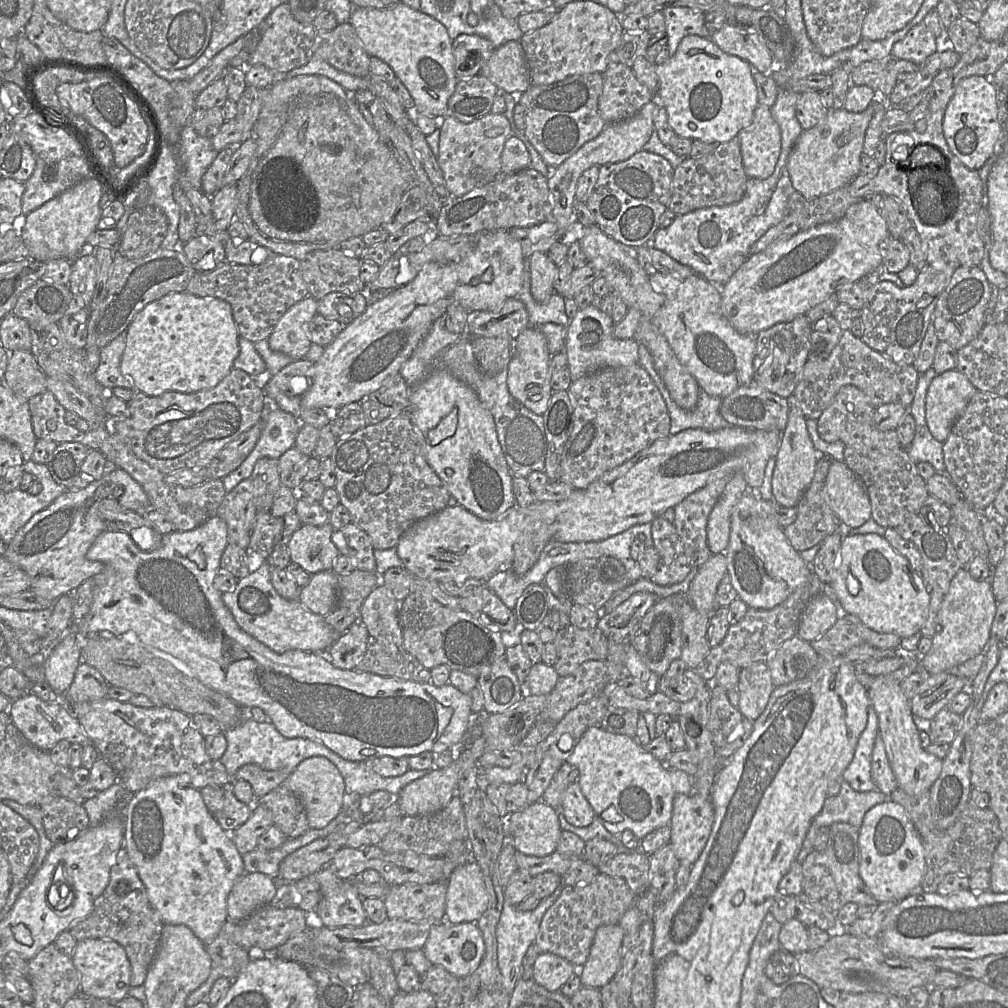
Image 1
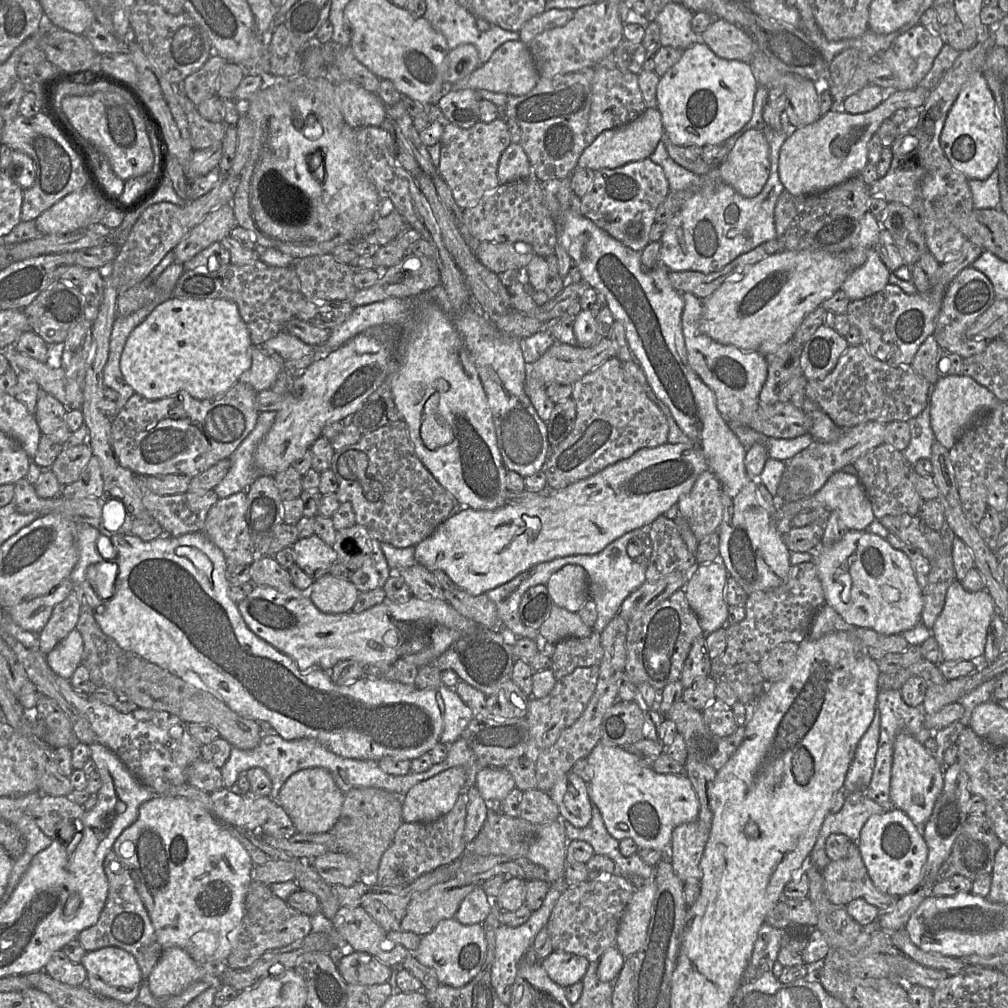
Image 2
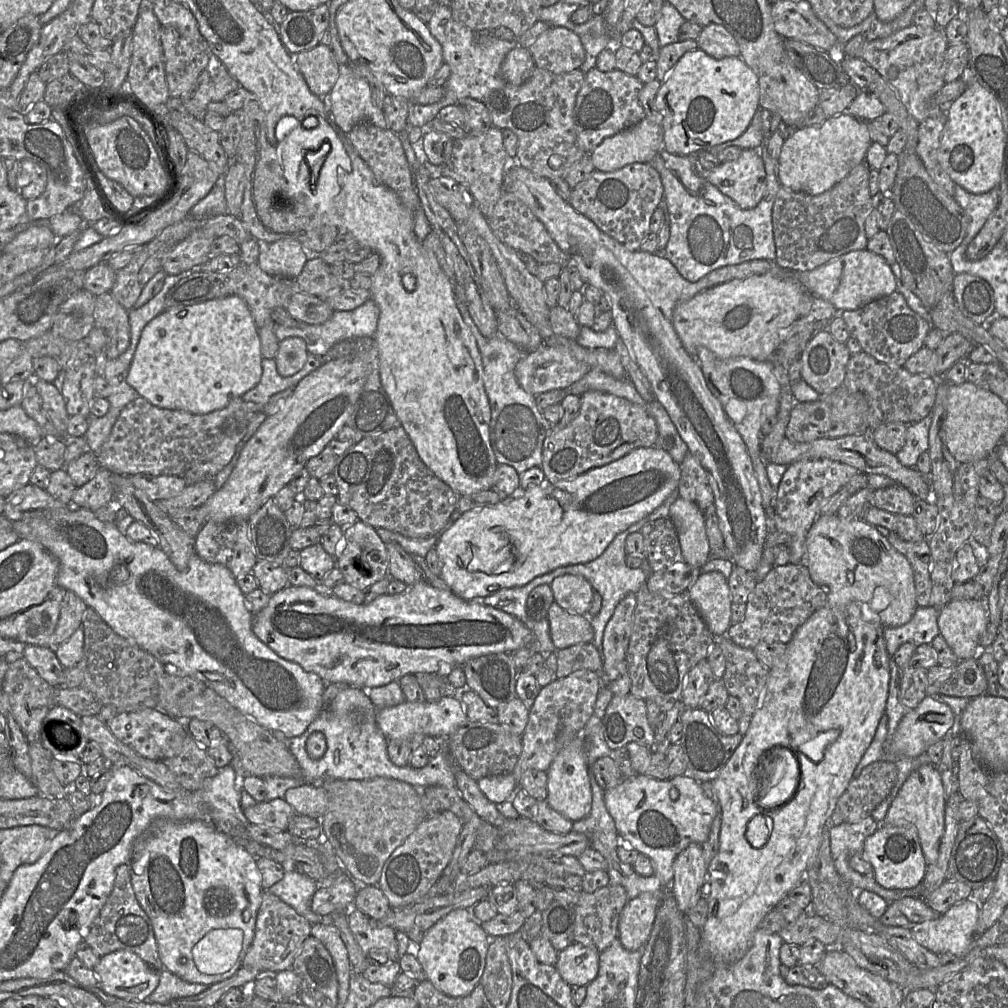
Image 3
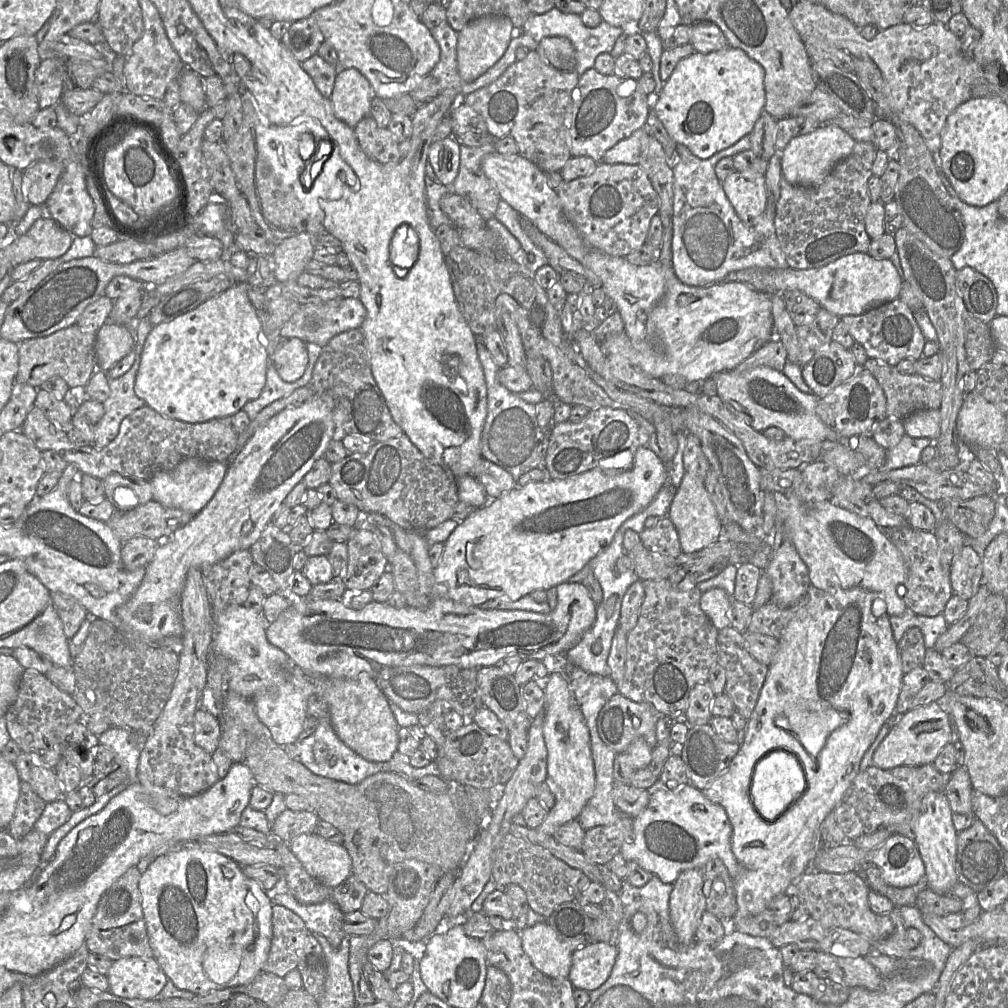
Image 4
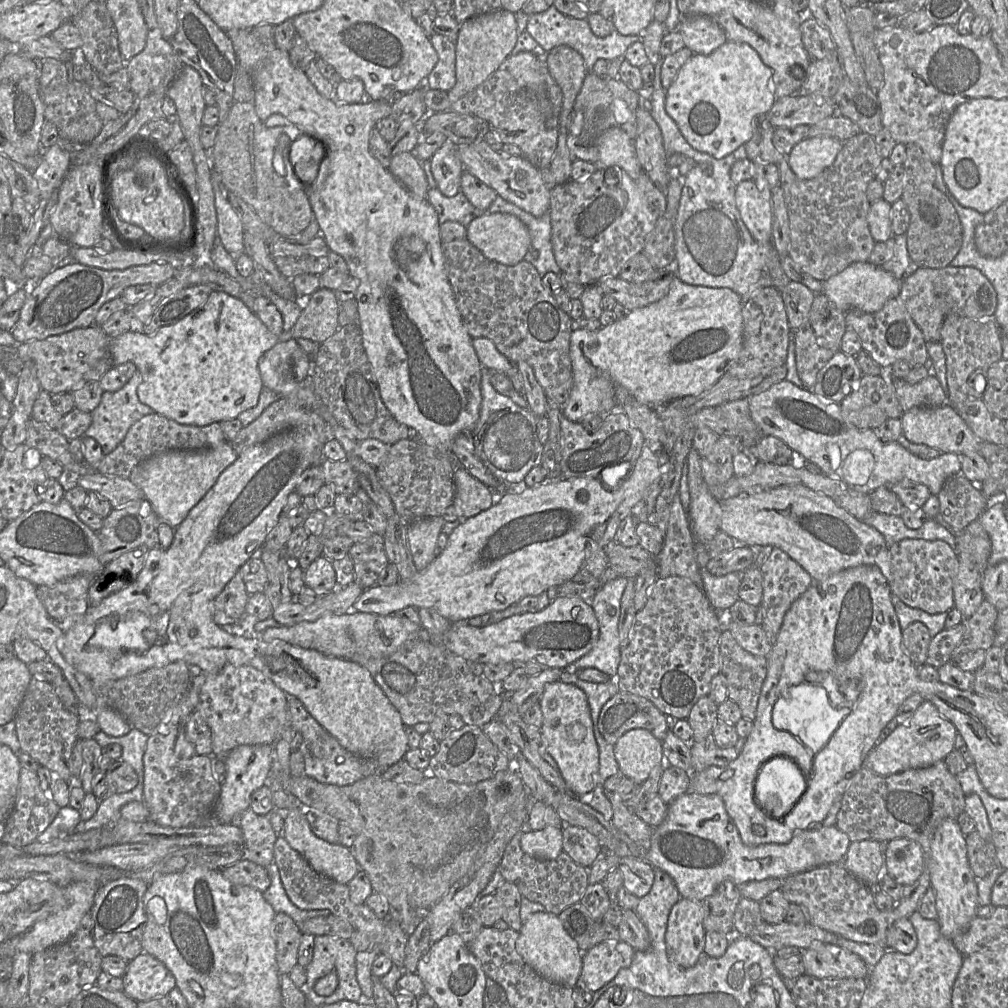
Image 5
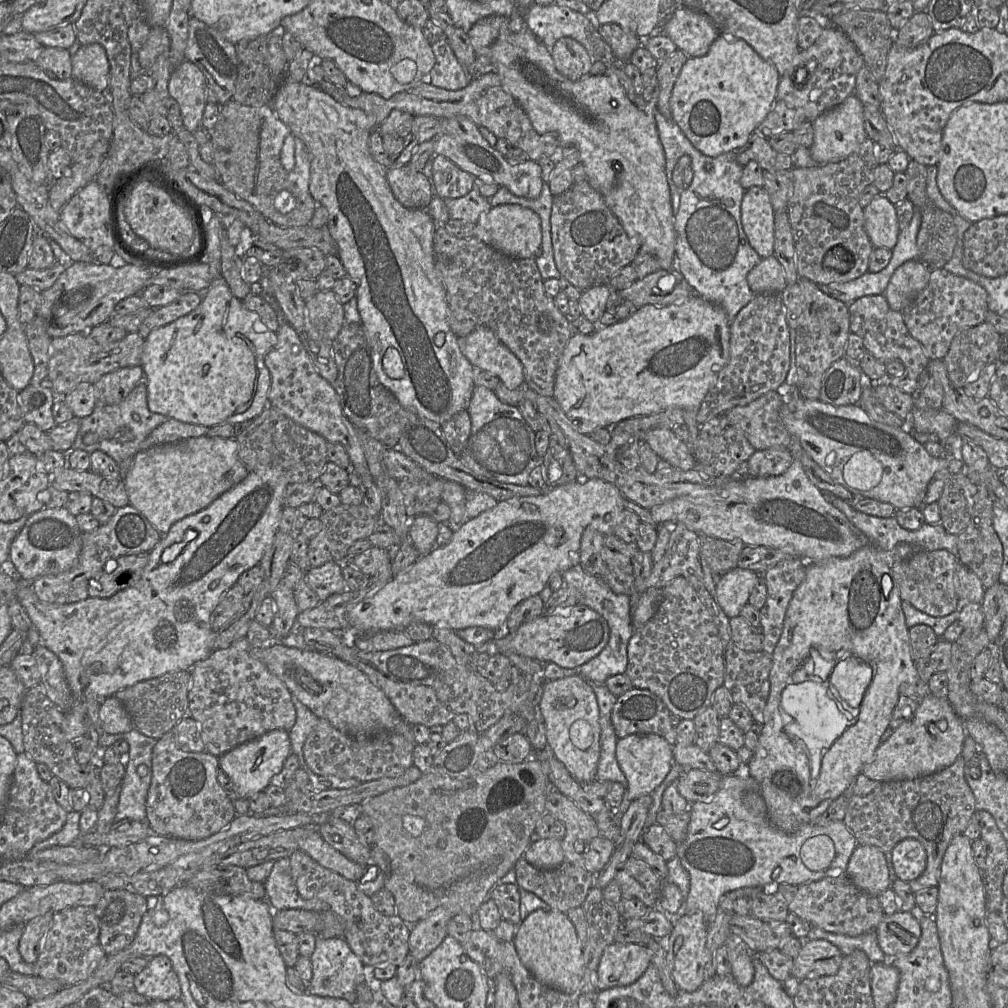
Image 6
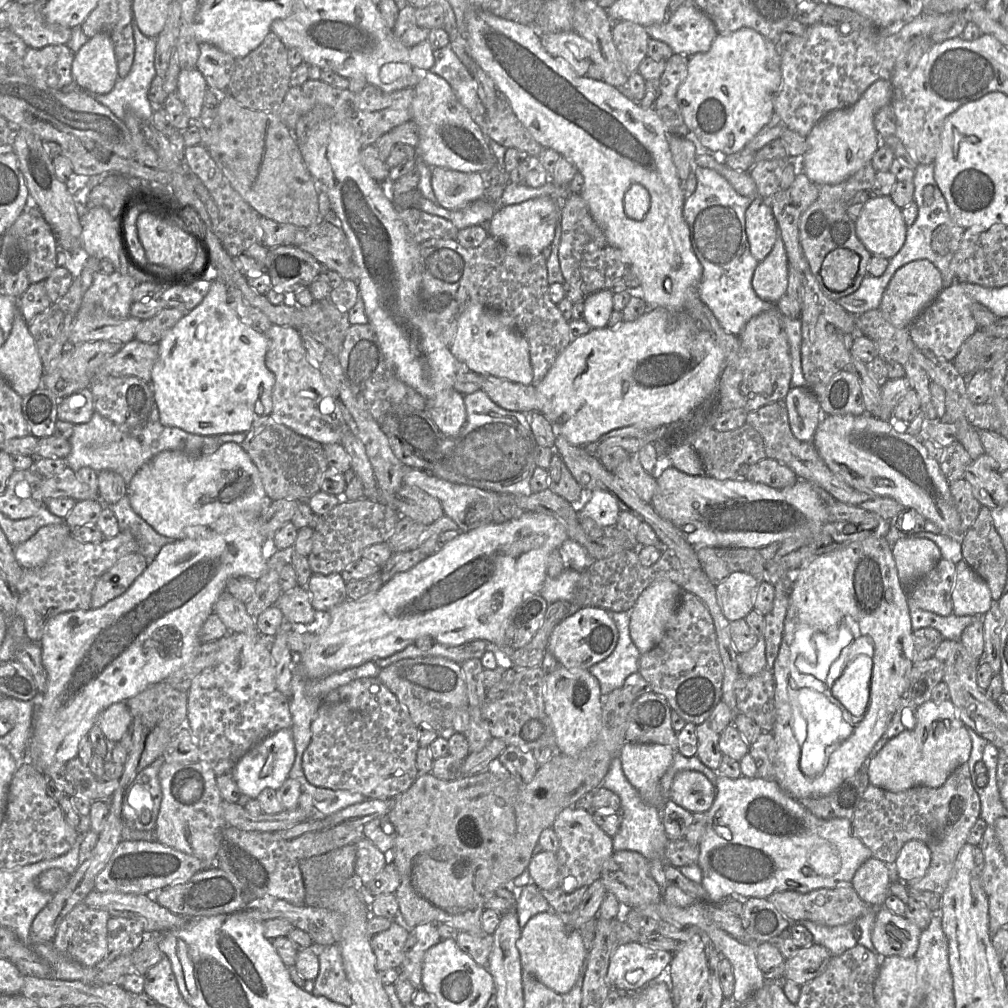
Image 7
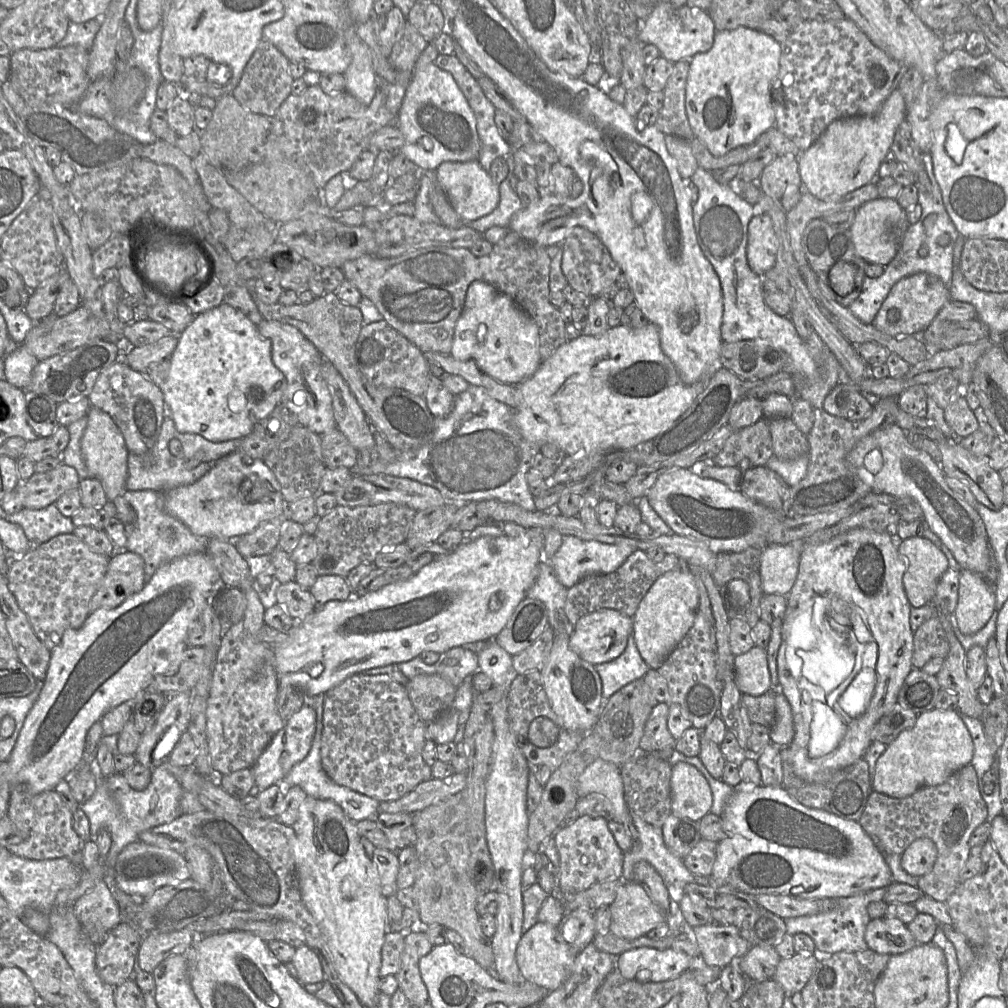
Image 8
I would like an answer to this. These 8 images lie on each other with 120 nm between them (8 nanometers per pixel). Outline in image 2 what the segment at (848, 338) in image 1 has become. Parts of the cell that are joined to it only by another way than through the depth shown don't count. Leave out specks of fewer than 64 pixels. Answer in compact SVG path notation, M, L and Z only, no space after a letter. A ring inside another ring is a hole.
M861 344L849 346L835 368L820 381L807 381L805 396L815 402L839 427L853 428L877 421L909 421L926 407L929 383L909 365L890 365L872 355Z

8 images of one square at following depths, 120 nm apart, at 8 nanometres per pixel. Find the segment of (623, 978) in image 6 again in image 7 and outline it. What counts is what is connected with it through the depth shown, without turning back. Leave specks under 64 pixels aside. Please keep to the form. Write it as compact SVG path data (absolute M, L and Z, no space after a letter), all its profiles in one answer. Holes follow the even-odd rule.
M639 942L620 944L611 956L607 977L614 990L636 991L651 980L664 977L672 959L672 952L647 947ZM631 969L643 972L636 983L625 979Z

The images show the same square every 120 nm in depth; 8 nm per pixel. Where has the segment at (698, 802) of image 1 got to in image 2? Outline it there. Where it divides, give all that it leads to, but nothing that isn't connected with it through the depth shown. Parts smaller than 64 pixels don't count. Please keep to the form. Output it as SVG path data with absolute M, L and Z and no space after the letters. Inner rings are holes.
M699 821L677 826L672 832L669 858L677 876L686 882L702 878L700 861L709 837L709 831Z

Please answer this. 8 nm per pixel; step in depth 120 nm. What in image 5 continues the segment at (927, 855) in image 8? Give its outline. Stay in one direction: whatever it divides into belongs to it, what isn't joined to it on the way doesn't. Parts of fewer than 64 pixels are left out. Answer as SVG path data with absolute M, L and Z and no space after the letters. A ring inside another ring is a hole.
M896 838L885 844L885 871L897 883L913 884L925 869L921 846L909 838Z

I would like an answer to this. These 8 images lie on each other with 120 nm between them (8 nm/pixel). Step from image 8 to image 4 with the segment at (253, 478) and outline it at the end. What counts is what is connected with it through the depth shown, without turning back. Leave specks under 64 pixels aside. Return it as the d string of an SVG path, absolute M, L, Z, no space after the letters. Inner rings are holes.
M199 458L183 459L173 469L159 471L149 479L152 486L153 500L165 507L184 510L196 515L213 497L228 468L227 461L206 461Z

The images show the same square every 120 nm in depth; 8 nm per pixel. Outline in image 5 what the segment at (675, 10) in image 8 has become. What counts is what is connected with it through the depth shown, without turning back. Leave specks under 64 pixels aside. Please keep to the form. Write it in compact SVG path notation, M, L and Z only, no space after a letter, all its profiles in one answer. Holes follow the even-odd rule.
M703 15L684 16L678 31L683 37L685 46L697 54L709 55L727 41L721 26Z

